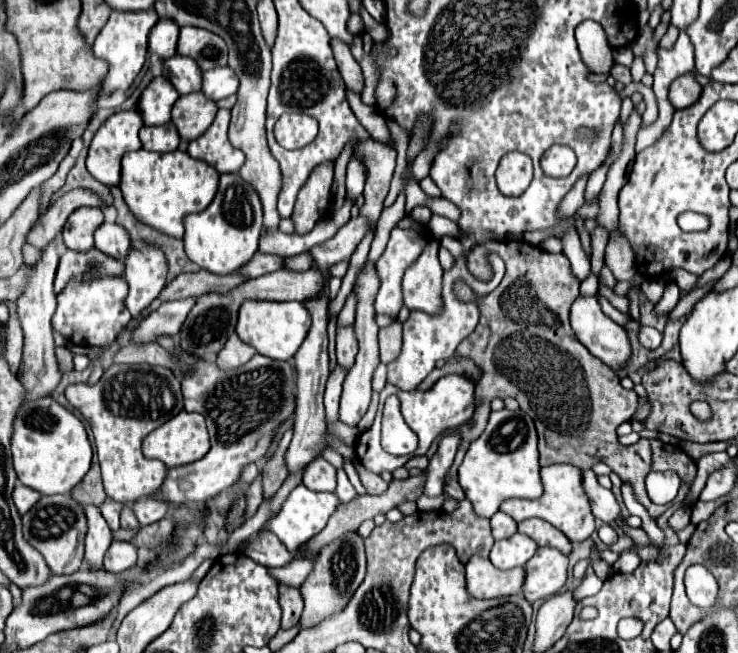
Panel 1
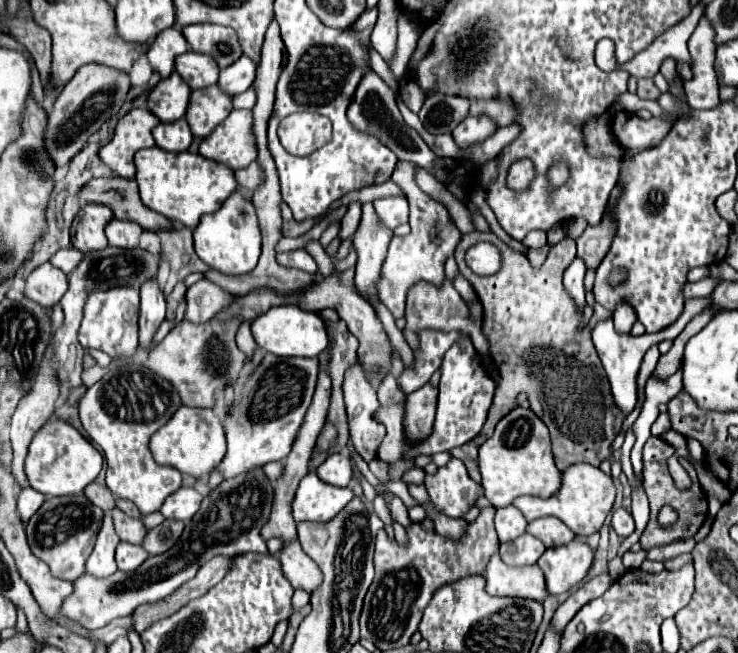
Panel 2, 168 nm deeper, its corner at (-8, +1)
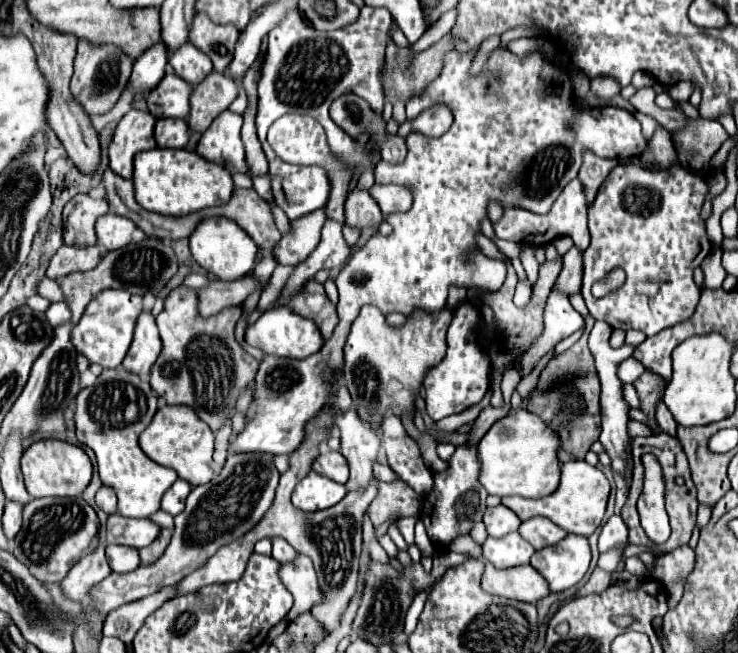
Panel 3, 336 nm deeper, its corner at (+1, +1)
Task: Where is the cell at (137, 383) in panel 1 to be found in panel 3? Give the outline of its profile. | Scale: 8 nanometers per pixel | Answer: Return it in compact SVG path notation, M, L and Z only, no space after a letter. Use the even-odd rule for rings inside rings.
M123 366L103 370L93 386L77 394L77 440L95 452L99 478L105 486L115 490L119 498L117 512L127 518L149 518L157 512L161 496L177 480L177 472L149 460L139 448L139 434L151 424L155 412L157 394L149 382Z

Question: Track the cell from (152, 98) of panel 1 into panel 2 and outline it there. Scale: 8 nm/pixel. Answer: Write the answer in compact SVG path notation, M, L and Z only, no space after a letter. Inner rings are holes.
M172 72L170 78L160 80L148 94L148 108L162 122L176 122L186 114L190 92L190 86L176 72Z

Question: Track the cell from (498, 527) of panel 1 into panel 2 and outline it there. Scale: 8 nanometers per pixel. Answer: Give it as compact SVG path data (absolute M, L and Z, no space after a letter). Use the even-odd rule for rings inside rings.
M512 504L496 510L494 526L496 526L500 542L510 542L510 540L522 536L526 532L526 524L528 522L522 516L522 512L518 508L514 508Z

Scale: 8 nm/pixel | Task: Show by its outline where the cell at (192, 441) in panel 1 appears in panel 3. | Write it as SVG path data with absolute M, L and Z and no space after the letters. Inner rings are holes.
M161 406L153 418L153 422L141 432L139 446L141 450L157 464L173 468L179 478L187 480L191 486L207 484L213 478L211 456L213 456L215 434L211 428L197 416L197 412L189 406Z

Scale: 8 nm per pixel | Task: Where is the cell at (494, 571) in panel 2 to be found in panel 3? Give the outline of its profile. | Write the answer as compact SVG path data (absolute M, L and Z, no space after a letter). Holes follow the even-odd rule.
M485 560L481 588L487 594L505 596L511 600L521 600L521 602L531 602L531 604L535 604L537 600L549 594L545 578L533 566L527 564L527 566L497 570L489 560Z

